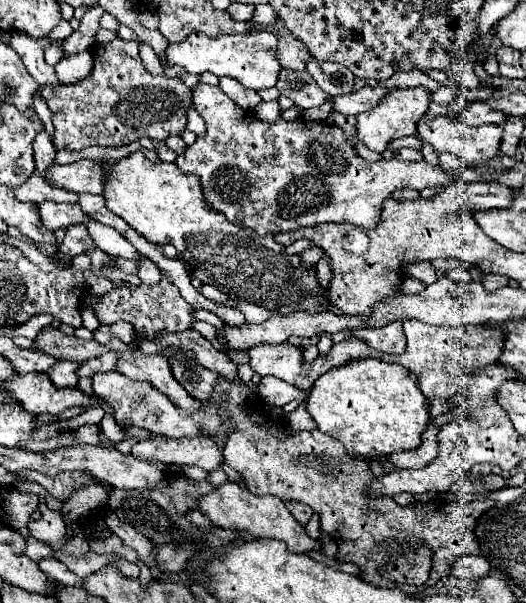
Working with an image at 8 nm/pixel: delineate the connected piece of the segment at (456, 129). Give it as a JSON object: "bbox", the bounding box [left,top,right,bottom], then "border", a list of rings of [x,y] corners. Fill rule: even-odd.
{"bbox":[418,115,504,163],"border":[[[446,115],[444,117],[436,117],[434,121],[422,117],[420,123],[418,123],[418,137],[422,141],[426,141],[428,145],[432,145],[436,153],[440,153],[440,151],[454,153],[460,159],[464,159],[466,163],[476,163],[476,161],[486,161],[486,159],[496,157],[498,151],[500,151],[502,133],[504,133],[502,125],[462,127],[462,123],[458,123],[458,119],[446,119]]]}

